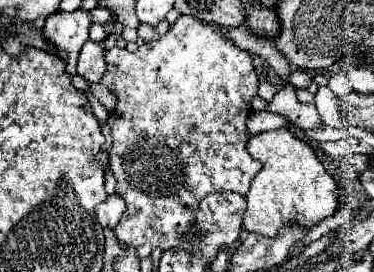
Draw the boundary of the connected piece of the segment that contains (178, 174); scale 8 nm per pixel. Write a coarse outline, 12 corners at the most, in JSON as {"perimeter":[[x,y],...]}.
{"perimeter":[[180,16],[104,52],[110,172],[138,256],[248,194],[248,52]]}

